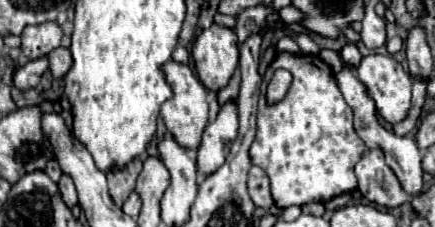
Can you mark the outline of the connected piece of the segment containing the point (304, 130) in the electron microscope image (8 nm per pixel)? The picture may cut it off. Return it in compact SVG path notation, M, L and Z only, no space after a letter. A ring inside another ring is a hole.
M281 52L263 76L259 108L257 108L257 136L249 150L251 162L263 168L271 180L271 194L275 204L279 208L287 208L293 204L303 206L307 202L329 202L339 194L353 192L357 188L357 178L353 168L365 150L367 146L363 144L363 140L357 136L353 128L353 110L343 100L333 70L319 56L303 56L303 54L295 56L289 52ZM277 68L289 70L293 74L293 82L281 102L269 104L265 98L265 88Z

